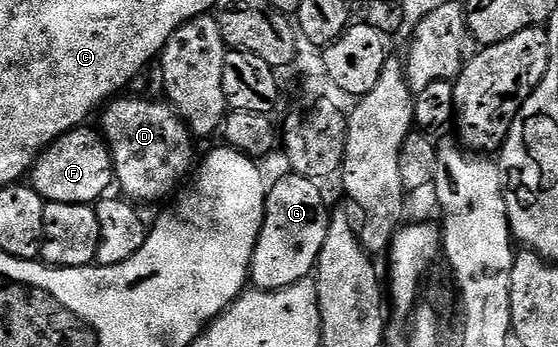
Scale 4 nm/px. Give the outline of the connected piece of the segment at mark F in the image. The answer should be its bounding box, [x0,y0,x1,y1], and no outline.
[31,125,115,205]

